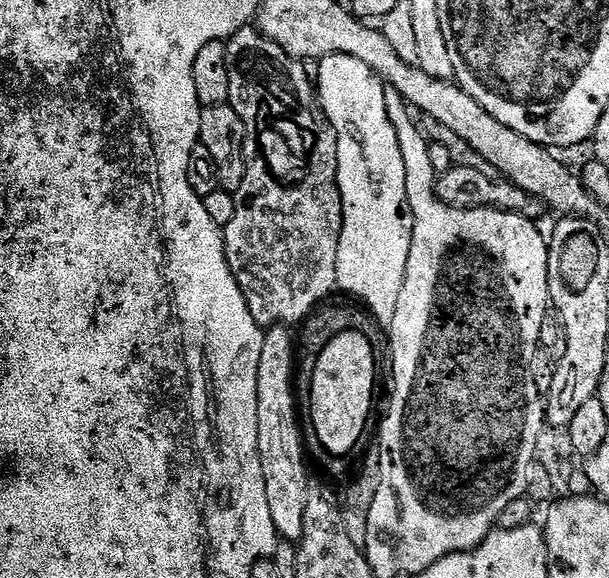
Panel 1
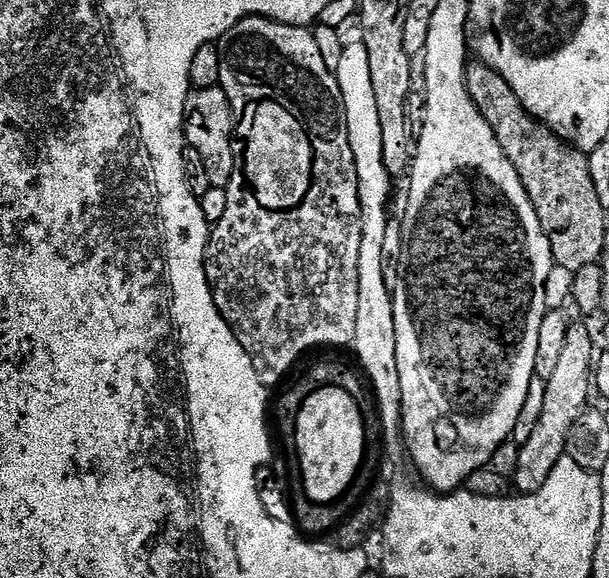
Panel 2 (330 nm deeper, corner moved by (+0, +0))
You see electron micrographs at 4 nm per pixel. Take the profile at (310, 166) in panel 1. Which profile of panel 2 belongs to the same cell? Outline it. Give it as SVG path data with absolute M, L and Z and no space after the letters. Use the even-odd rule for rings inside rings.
M247 16L245 20L239 20L231 30L228 31L226 39L222 44L220 53L220 82L219 87L223 88L226 98L232 103L233 113L238 117L234 124L234 136L237 141L244 143L244 149L238 152L238 170L232 175L231 182L228 183L228 201L226 202L226 214L222 214L222 218L211 229L208 238L208 252L204 256L204 269L206 270L206 278L208 285L212 291L214 302L218 306L218 310L222 314L222 318L230 326L232 333L238 338L238 342L246 350L246 354L250 354L250 358L254 362L254 370L258 374L258 378L262 379L267 386L274 386L280 380L280 376L284 376L296 364L302 352L308 352L311 348L344 348L353 343L356 338L356 327L358 326L358 254L362 250L362 210L360 209L360 195L358 194L358 170L354 162L354 150L350 150L350 138L348 137L348 123L344 117L344 99L342 98L342 90L340 83L336 81L335 71L330 67L330 60L324 57L324 52L320 49L320 44L311 36L307 27L299 24L283 24L277 20L270 20L267 16Z

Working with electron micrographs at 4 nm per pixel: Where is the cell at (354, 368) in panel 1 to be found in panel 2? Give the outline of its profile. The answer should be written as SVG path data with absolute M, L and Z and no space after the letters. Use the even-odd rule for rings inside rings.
M319 392L312 395L312 400L306 401L306 406L297 414L294 454L300 459L299 479L304 492L316 496L316 500L336 496L336 492L352 480L356 464L366 463L364 416L360 409L362 404L349 392Z

